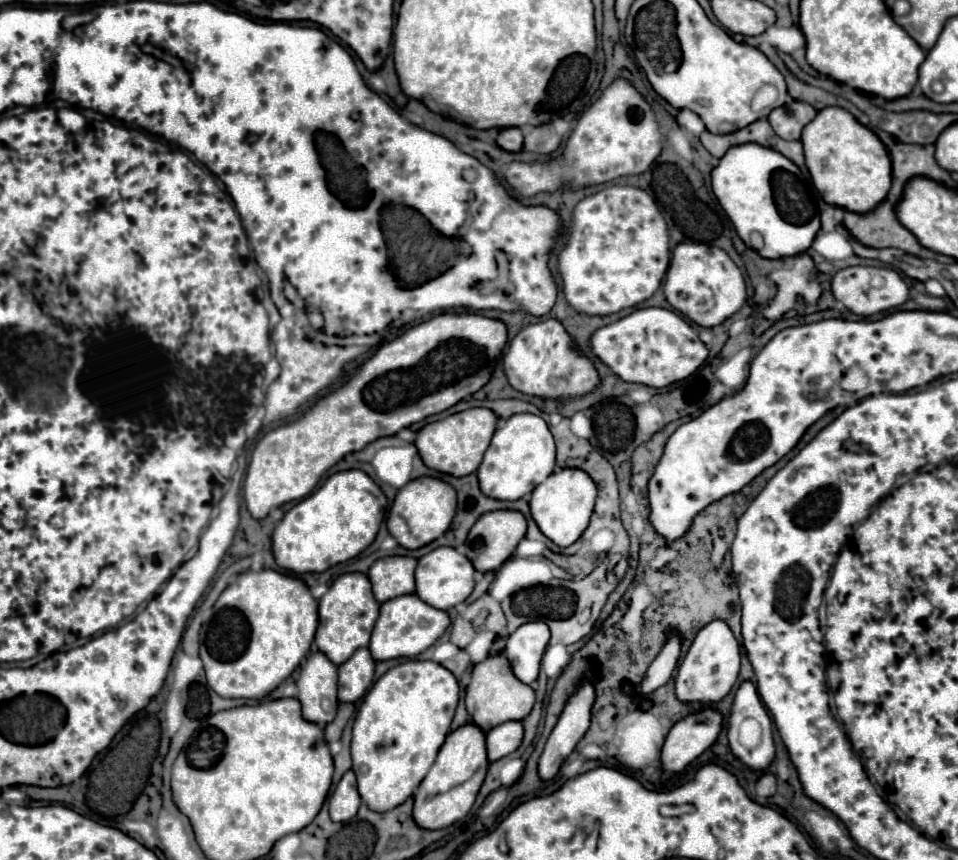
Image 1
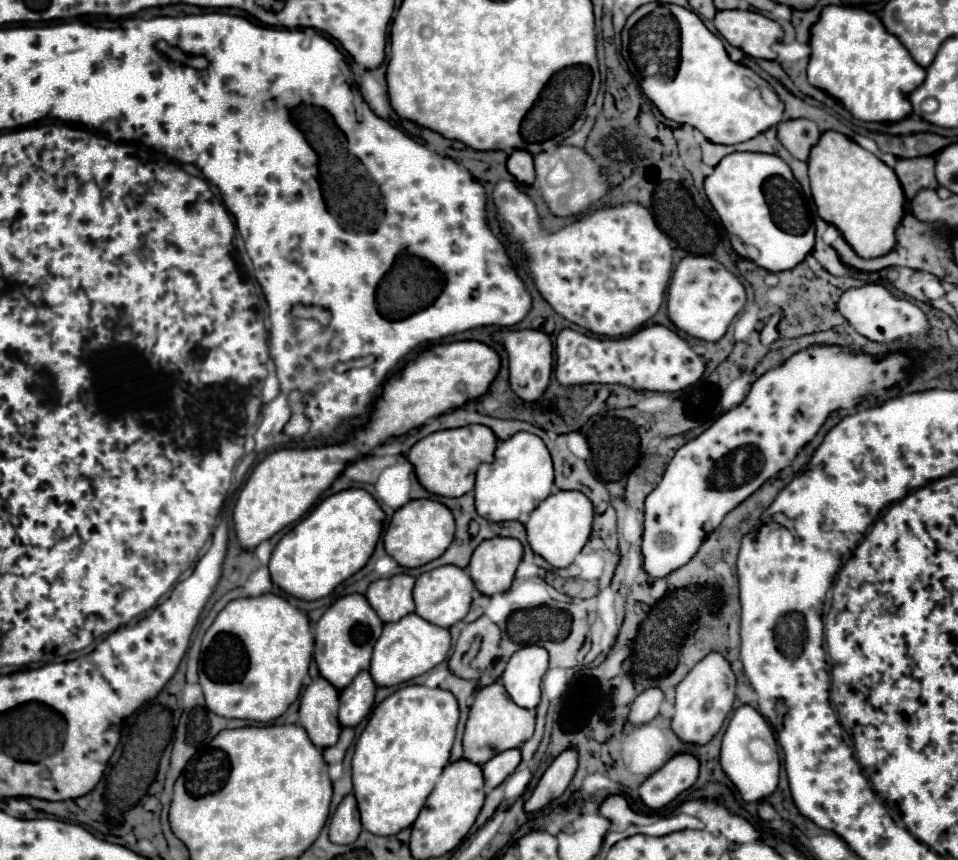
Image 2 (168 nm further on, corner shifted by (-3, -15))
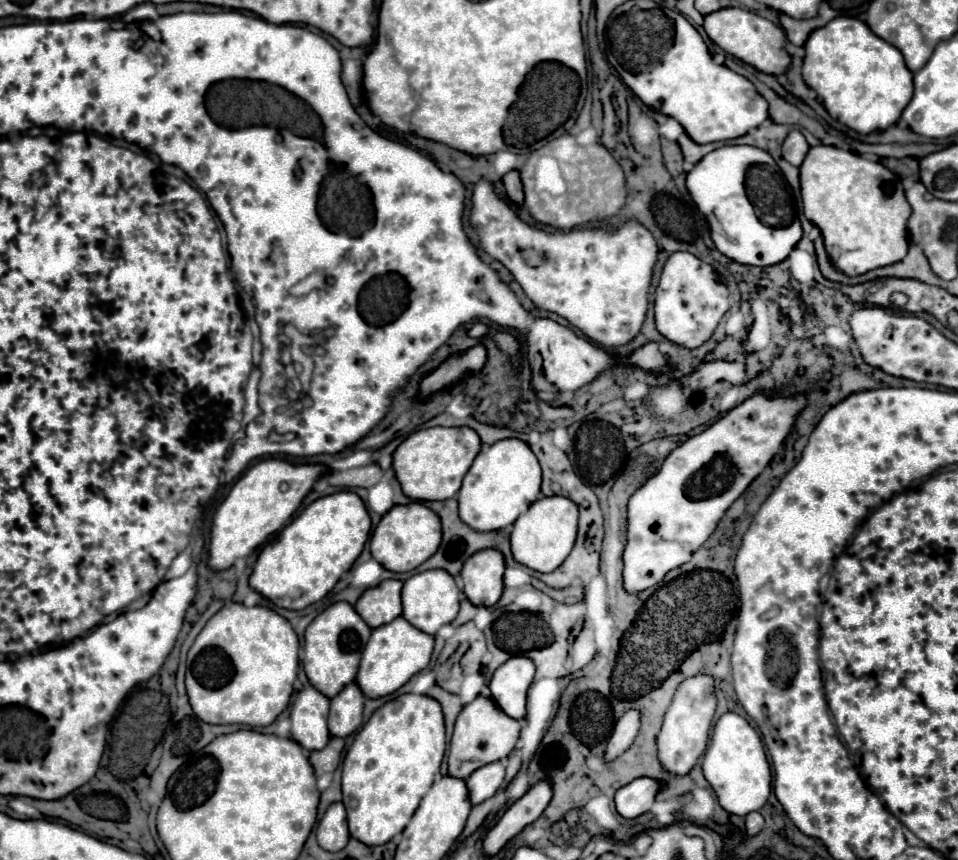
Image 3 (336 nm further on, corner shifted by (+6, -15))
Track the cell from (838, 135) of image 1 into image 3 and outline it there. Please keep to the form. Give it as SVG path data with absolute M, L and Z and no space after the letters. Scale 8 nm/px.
M818 144L800 166L804 216L822 232L828 256L848 276L894 264L908 250L906 220L910 216L900 178L881 161L870 161L852 150Z

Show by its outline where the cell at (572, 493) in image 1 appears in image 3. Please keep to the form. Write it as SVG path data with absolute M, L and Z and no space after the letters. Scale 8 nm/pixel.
M544 496L536 500L516 522L510 536L514 558L538 572L556 570L570 554L578 530L578 508L564 496Z

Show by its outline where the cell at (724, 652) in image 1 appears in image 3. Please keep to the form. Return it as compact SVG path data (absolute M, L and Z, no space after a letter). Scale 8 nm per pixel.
M708 674L690 676L678 686L672 704L664 716L662 730L658 734L658 758L668 772L688 774L692 770L700 754L706 750L714 712L716 712L716 694L712 676Z

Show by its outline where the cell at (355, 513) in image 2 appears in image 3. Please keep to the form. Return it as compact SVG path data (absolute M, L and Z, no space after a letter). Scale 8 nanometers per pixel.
M342 490L342 492L330 494L330 496L318 498L308 508L304 508L272 542L268 542L262 548L262 552L256 560L256 566L252 570L252 576L250 576L250 586L256 592L260 592L264 598L274 602L276 606L290 608L290 610L302 610L302 608L322 600L336 586L338 578L346 570L350 570L350 566L356 562L356 558L360 556L360 552L370 536L370 528L372 528L370 516L358 494Z

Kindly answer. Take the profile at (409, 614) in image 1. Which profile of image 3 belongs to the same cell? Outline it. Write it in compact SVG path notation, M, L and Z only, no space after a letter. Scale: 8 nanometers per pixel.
M398 616L390 624L372 630L372 636L362 652L356 684L360 684L360 690L368 698L388 696L396 692L400 686L404 686L416 672L428 668L432 650L434 650L434 636L418 630L406 618Z

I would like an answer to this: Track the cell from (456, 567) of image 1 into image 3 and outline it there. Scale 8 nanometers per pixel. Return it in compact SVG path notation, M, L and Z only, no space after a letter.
M426 570L426 572L420 572L420 574L414 574L410 576L406 582L404 582L404 588L402 588L402 606L404 606L404 612L402 616L416 628L428 632L428 634L436 634L436 630L444 624L450 624L456 614L458 614L458 600L460 596L460 590L454 582L454 578L444 572L444 570Z

